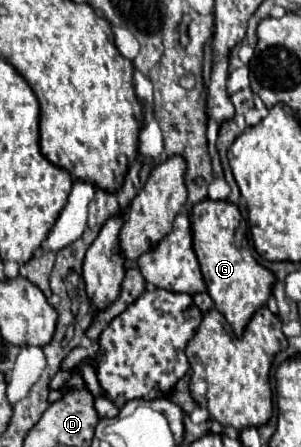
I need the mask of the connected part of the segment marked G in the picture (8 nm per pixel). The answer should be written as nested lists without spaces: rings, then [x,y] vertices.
[[[212,199],[198,201],[192,207],[190,221],[192,221],[192,235],[194,235],[194,251],[202,267],[202,275],[204,275],[208,293],[214,301],[214,307],[226,317],[234,335],[242,335],[246,323],[250,321],[250,315],[258,307],[266,305],[272,293],[270,287],[274,283],[274,275],[272,271],[262,267],[252,257],[252,253],[248,253],[250,247],[236,245],[236,227],[240,225],[242,215],[234,203],[212,201]]]

